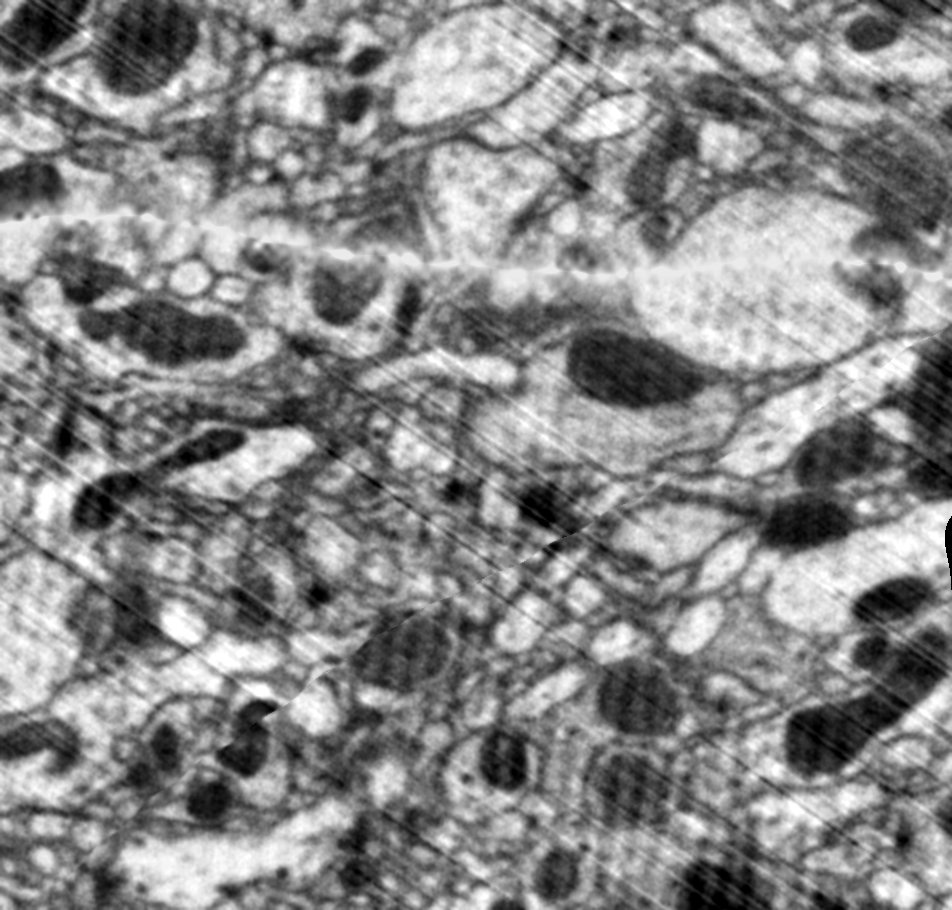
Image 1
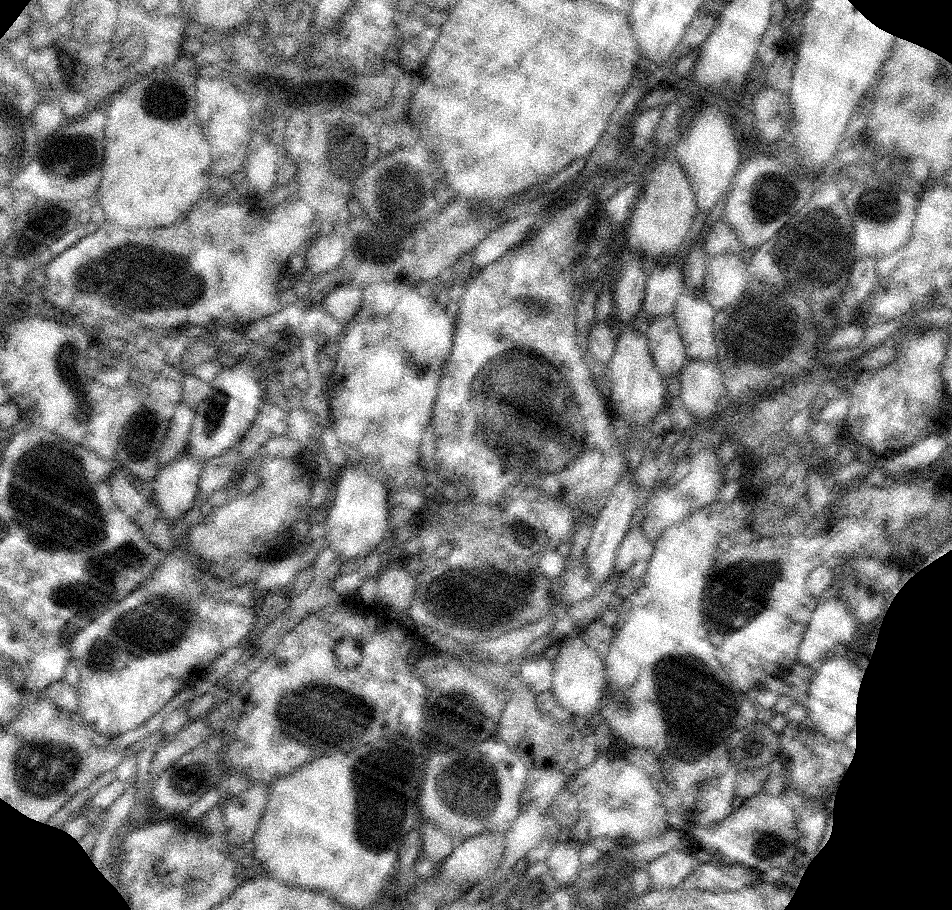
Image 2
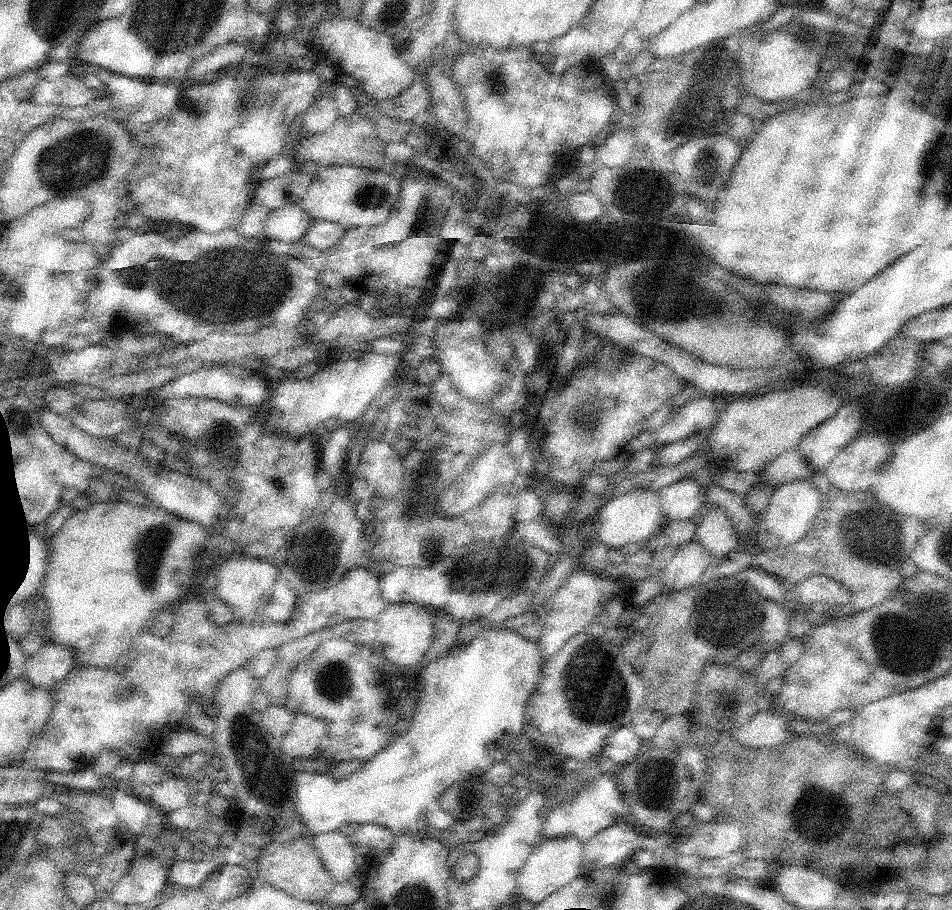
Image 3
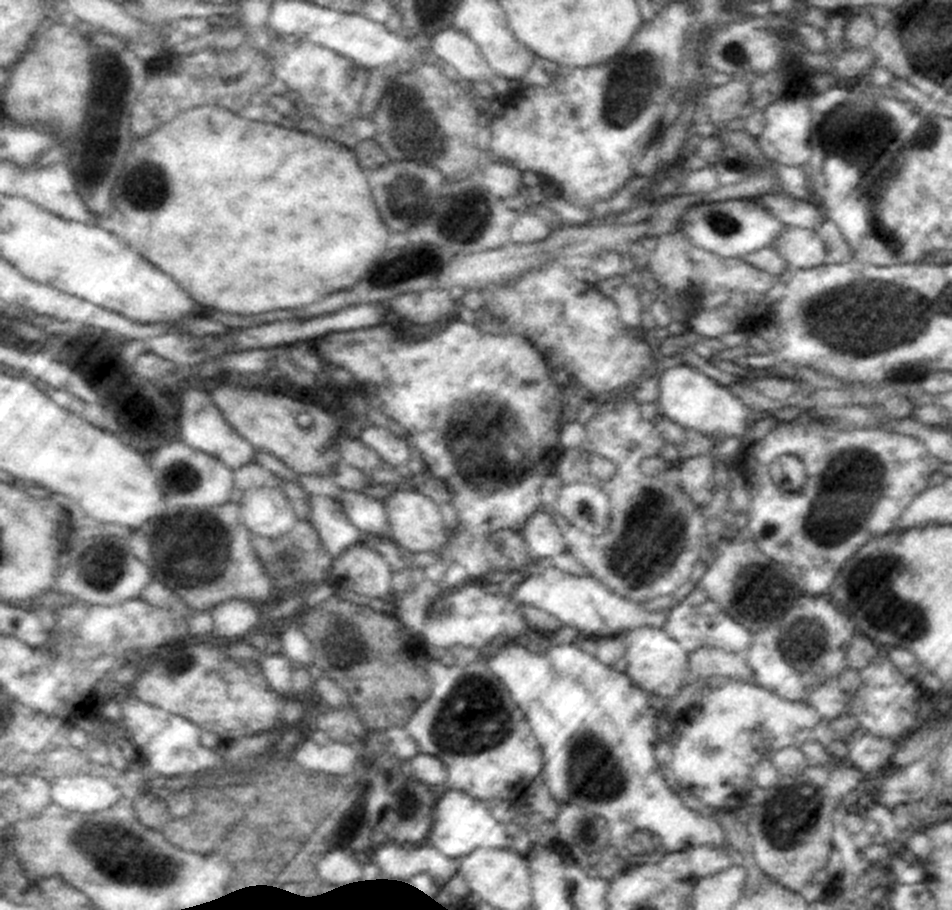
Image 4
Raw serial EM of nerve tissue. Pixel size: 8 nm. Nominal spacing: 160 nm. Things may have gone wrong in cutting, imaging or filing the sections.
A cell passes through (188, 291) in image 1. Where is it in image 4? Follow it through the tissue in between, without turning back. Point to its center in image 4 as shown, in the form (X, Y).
(803, 249)

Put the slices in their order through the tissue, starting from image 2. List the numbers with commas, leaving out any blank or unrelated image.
2, 4, 3, 1

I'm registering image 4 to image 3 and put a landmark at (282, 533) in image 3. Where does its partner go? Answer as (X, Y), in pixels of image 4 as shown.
(788, 566)

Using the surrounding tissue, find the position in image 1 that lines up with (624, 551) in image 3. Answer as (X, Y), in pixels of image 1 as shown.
(539, 637)

